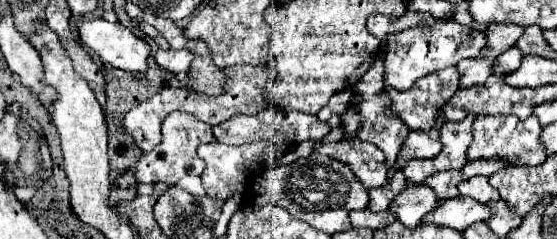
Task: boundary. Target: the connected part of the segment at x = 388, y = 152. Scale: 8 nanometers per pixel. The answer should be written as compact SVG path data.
M375 60L373 62L373 68L369 68L369 72L365 72L365 76L357 82L355 90L361 94L361 104L359 104L359 112L361 112L361 130L359 130L359 138L361 140L369 140L373 142L375 146L379 146L383 152L385 152L385 158L389 162L389 166L395 162L397 158L397 152L403 144L403 140L407 138L409 134L409 128L405 124L401 124L401 120L397 118L391 118L389 112L387 112L387 106L389 106L389 100L383 96L383 62Z

